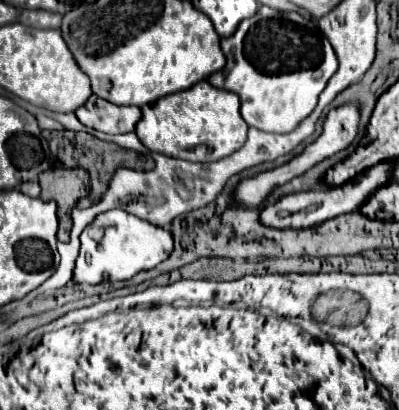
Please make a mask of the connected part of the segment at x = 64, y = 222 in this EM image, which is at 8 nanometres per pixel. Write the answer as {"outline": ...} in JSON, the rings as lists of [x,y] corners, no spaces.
{"outline":[[[48,169],[40,173],[40,187],[44,201],[58,203],[58,241],[68,241],[72,217],[70,211],[78,199],[90,191],[90,179],[84,169]]]}

